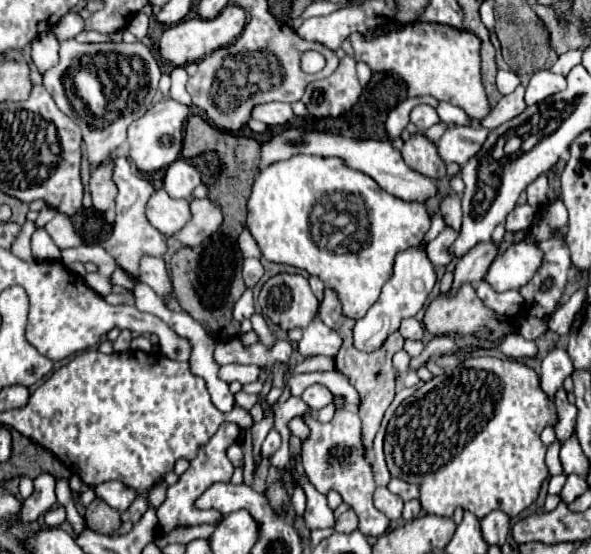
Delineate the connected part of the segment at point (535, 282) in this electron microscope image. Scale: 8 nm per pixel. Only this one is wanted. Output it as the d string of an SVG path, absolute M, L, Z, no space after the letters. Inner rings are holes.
M553 236L537 244L543 252L543 268L519 292L525 298L525 312L547 320L567 284L571 258L563 236Z

